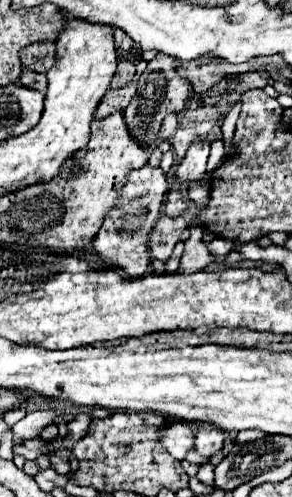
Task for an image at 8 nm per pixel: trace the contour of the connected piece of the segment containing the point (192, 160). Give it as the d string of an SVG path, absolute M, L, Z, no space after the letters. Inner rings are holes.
M194 141L186 153L186 157L176 167L176 177L180 183L192 185L202 181L206 175L206 159L210 155L210 143Z

